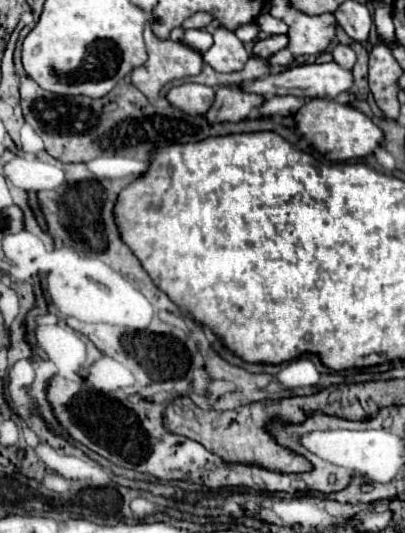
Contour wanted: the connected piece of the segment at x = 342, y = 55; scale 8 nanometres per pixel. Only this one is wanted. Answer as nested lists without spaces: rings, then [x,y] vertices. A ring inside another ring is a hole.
[[[337,43],[337,45],[335,45],[335,49],[333,49],[333,59],[335,59],[341,67],[345,67],[345,69],[351,69],[351,67],[355,65],[355,61],[357,61],[355,51],[353,51],[349,45],[343,45],[343,43]]]

